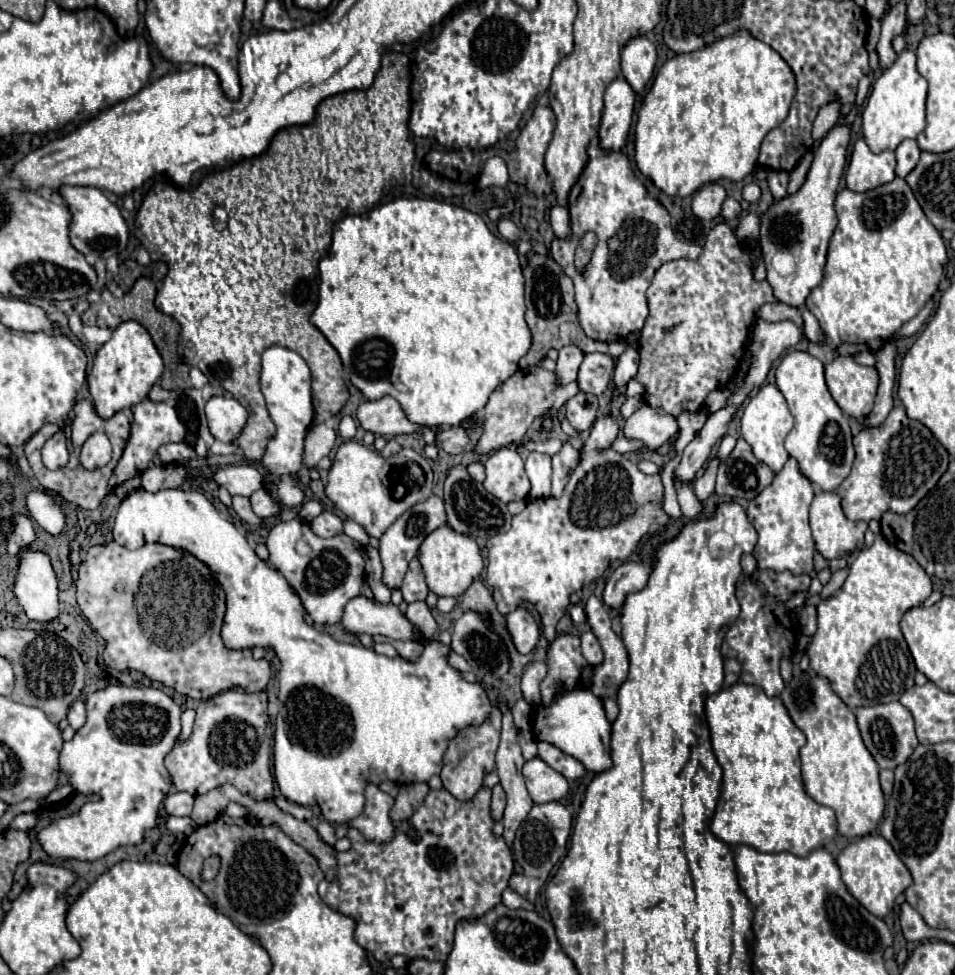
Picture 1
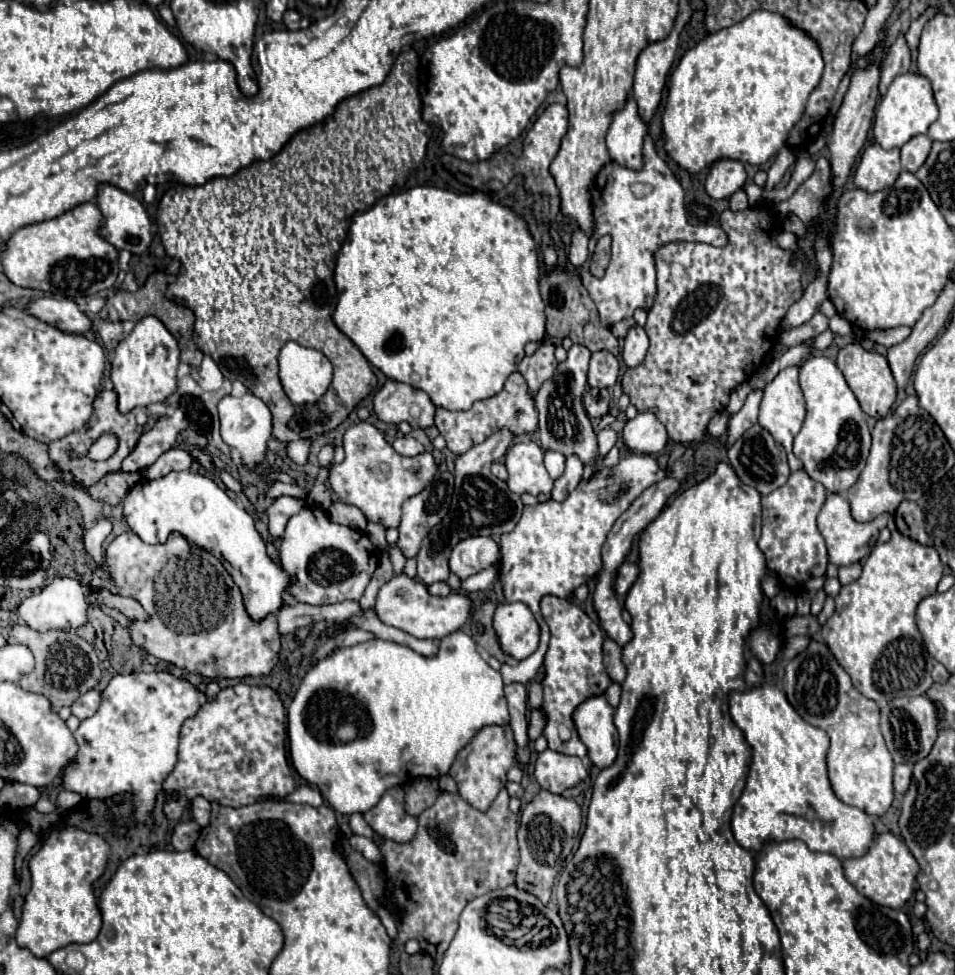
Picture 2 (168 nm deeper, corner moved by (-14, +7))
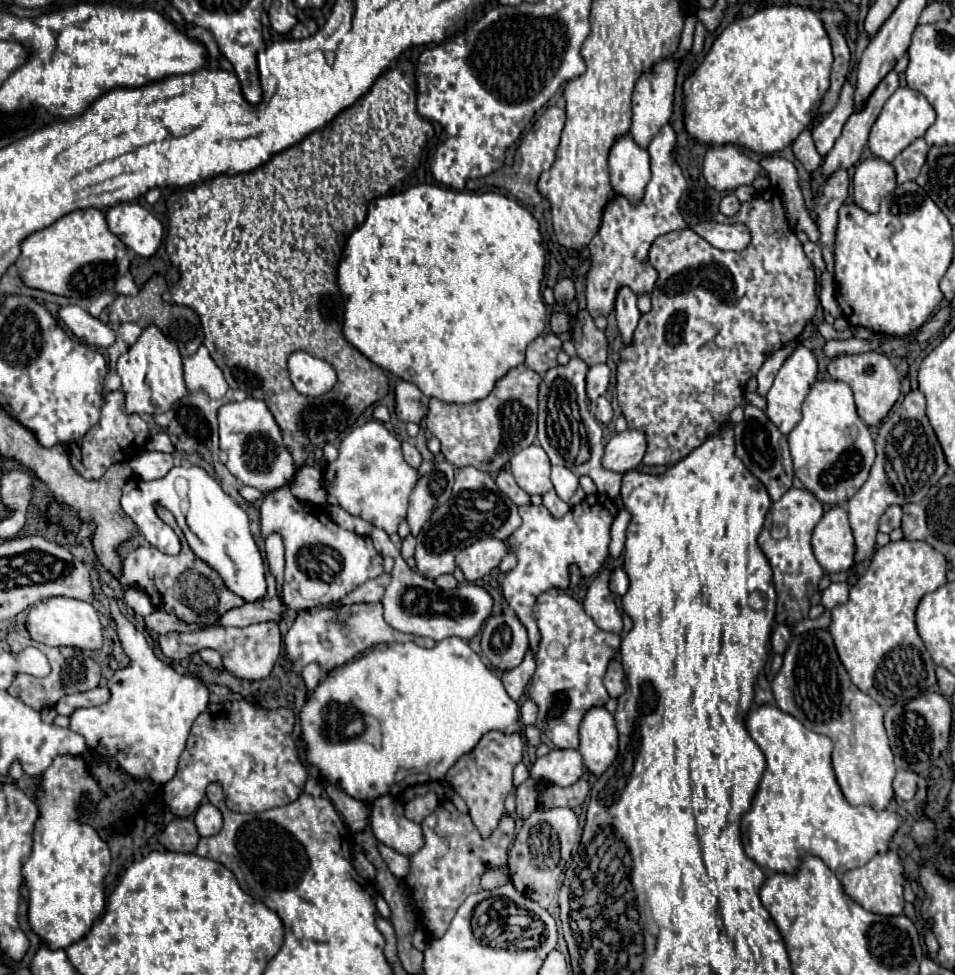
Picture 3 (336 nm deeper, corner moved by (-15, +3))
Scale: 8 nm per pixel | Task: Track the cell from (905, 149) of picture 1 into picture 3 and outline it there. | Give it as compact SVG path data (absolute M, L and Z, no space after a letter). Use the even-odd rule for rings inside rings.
M919 137L895 157L893 165L895 165L895 171L897 171L897 183L899 185L903 181L913 181L919 175L923 163L927 159L927 151L929 151L929 145L925 143L923 137Z

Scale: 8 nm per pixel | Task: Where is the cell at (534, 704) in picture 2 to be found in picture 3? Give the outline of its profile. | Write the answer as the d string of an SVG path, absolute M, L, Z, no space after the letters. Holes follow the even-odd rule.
M525 699L525 703L521 705L521 721L525 725L533 725L537 721L537 703L533 699Z

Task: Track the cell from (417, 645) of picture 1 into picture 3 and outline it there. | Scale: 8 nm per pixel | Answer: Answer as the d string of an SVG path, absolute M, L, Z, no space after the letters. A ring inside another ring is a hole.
M381 603L371 605L347 605L343 609L321 609L321 611L301 611L285 635L285 651L287 657L293 661L295 673L301 673L301 669L309 663L319 663L323 671L329 671L333 667L339 667L353 657L365 653L371 645L377 643L407 643L413 641L419 647L433 647L435 641L429 637L415 637L409 633L395 631L391 625L383 619L383 607Z

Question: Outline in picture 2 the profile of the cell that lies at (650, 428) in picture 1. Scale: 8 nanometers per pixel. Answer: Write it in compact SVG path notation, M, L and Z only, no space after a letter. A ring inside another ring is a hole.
M640 413L630 419L622 431L624 447L632 453L656 455L666 447L666 429L654 413Z

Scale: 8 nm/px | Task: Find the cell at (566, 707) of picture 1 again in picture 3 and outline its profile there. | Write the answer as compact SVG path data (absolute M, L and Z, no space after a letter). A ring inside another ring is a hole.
M593 707L581 721L579 753L593 775L601 775L617 757L617 729L605 707Z

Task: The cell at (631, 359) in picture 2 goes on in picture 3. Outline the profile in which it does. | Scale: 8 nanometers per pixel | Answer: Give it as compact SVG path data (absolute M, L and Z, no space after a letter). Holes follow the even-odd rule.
M623 287L619 291L619 295L617 295L615 317L617 317L617 325L619 325L619 331L621 331L623 343L625 345L633 343L633 333L637 329L637 323L639 323L641 313L637 311L637 297L627 287Z

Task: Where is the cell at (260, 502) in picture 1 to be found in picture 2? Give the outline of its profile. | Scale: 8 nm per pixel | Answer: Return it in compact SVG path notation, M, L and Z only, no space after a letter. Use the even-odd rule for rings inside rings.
M278 497L270 507L268 507L268 533L274 539L282 539L284 527L292 515L296 515L304 507L304 499L294 499L294 497Z

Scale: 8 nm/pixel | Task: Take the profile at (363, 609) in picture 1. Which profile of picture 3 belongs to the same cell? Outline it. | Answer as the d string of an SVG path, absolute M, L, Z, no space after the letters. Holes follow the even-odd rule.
M373 529L369 537L373 539L373 545L381 555L395 557L391 583L387 585L385 595L383 595L385 621L393 629L411 633L411 635L419 635L419 637L431 637L435 641L441 641L441 639L447 639L453 635L461 637L461 639L471 639L479 633L483 621L489 617L491 607L493 607L493 599L483 587L471 585L471 583L461 583L457 589L453 589L449 593L441 591L431 579L425 577L425 581L423 581L419 573L415 573L407 567L407 563L399 555L399 547L393 545L389 535L383 529Z

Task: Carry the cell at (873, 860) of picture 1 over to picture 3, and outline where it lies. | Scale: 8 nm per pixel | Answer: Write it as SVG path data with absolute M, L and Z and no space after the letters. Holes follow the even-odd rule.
M889 849L885 853L877 853L867 865L851 869L841 875L845 893L859 901L863 909L877 913L877 915L899 915L903 913L903 883L905 883L905 867L901 857L895 853L895 849Z

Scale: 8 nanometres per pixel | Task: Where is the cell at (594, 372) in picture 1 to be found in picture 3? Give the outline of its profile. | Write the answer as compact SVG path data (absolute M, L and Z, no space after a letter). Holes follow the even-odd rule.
M605 363L593 365L587 373L587 397L595 399L603 395L609 387L609 377L611 377L611 369Z

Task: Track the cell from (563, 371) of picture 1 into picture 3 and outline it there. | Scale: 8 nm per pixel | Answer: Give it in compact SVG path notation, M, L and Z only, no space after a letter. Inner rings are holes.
M571 357L567 365L553 367L545 373L539 385L539 443L549 455L553 465L563 465L571 469L577 477L589 475L597 485L599 493L609 495L611 499L619 497L623 473L615 473L603 467L603 433L599 421L587 407L585 393L585 375L589 367L583 359Z

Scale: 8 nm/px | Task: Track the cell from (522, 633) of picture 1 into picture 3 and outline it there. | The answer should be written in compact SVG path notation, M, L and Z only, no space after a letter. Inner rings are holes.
M491 615L483 627L481 647L493 667L501 671L513 669L523 661L529 651L527 629L515 615ZM507 627L511 631L511 641L507 639Z

